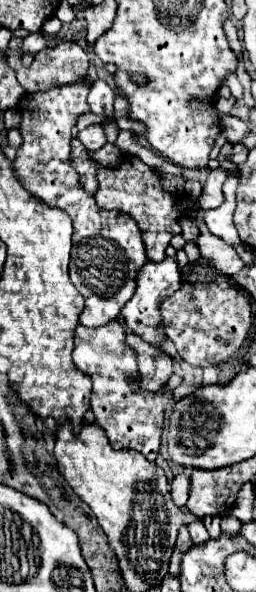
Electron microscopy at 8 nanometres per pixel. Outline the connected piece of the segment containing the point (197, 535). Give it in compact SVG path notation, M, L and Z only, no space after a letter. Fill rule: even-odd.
M196 519L196 521L188 523L186 527L188 527L188 531L190 531L190 537L192 537L194 545L200 545L200 543L208 541L208 537L210 537L210 535L208 535L208 531L206 531L206 527L204 527L204 523L202 523L200 519Z

